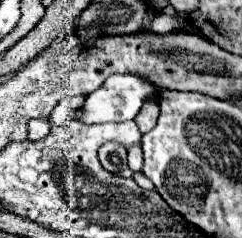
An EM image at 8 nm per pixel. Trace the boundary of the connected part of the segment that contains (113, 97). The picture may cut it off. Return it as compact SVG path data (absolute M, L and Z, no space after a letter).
M114 74L102 84L102 88L86 96L80 106L80 120L84 124L132 120L144 98L154 94L156 88L150 82L132 74Z

